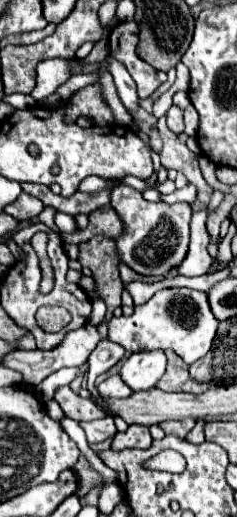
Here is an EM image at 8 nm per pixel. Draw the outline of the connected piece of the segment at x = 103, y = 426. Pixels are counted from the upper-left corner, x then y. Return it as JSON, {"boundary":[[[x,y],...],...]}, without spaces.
{"boundary":[[[110,415],[104,419],[80,423],[80,427],[84,429],[88,443],[102,443],[104,439],[112,439],[116,435],[116,425],[114,425],[114,419]]]}

